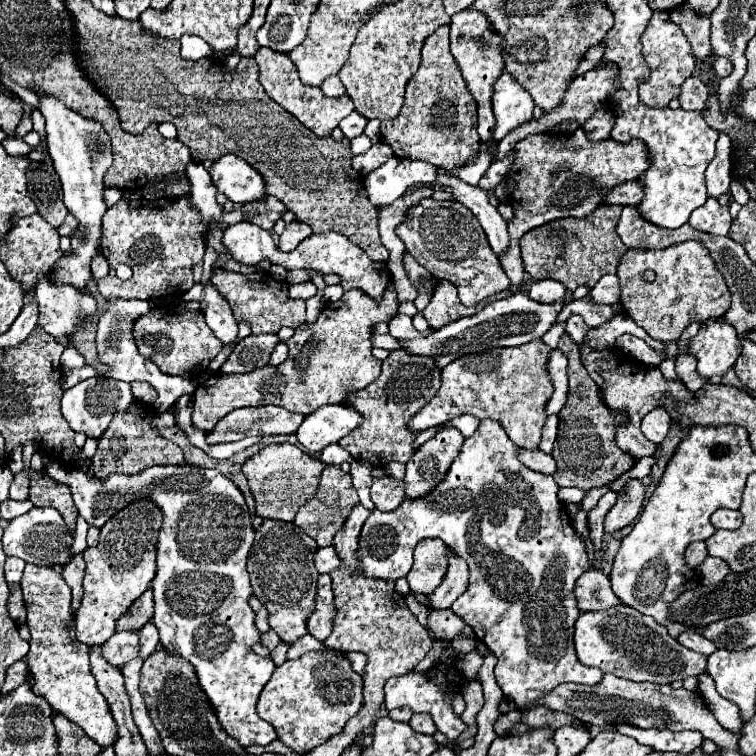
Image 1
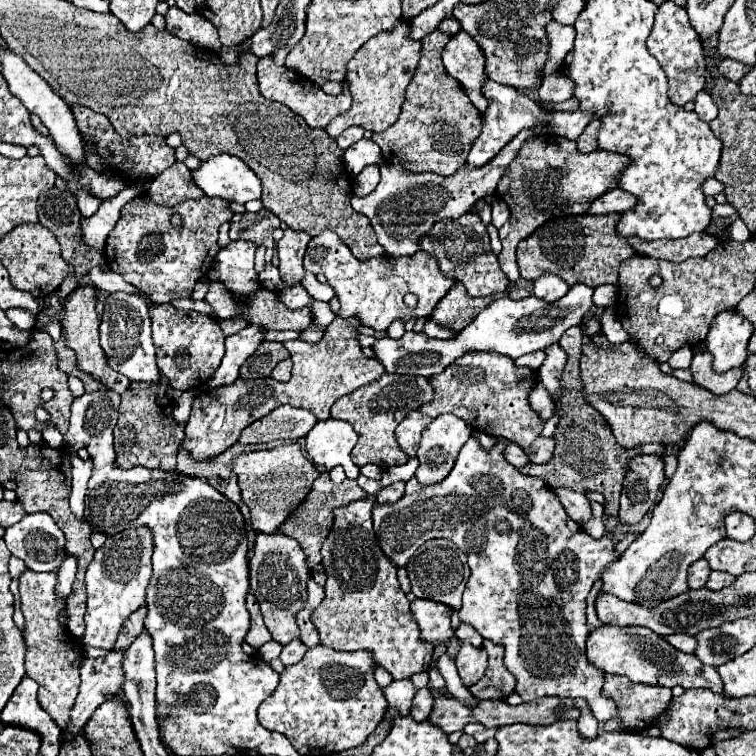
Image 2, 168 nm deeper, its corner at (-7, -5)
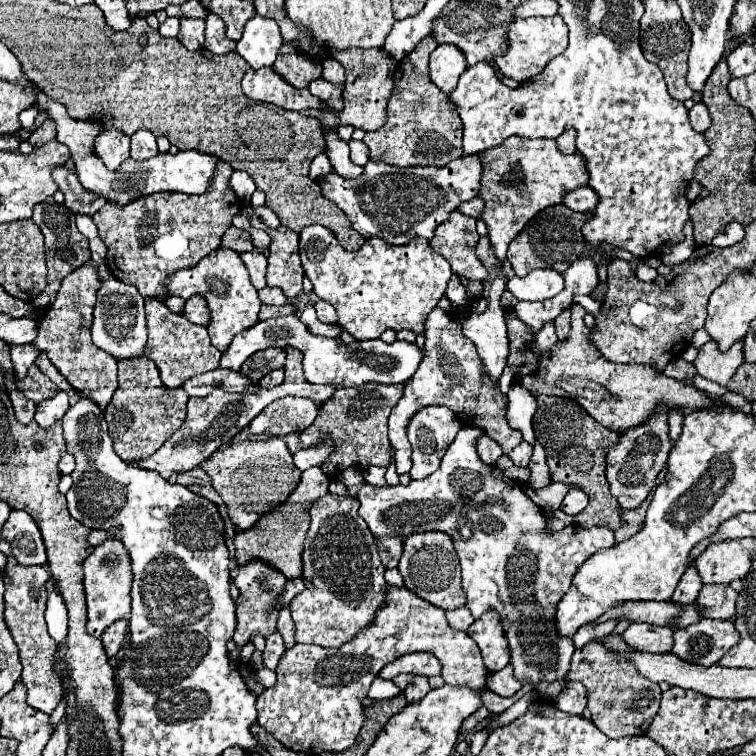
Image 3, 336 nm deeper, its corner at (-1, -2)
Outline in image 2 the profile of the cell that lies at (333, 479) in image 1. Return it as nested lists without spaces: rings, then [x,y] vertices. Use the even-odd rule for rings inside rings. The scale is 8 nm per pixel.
[[[320,473],[320,477],[312,483],[312,491],[308,493],[308,497],[296,507],[294,513],[288,515],[288,521],[284,521],[284,525],[280,525],[278,533],[288,535],[292,539],[298,541],[298,545],[304,549],[306,557],[308,557],[308,567],[314,569],[320,563],[320,545],[324,541],[324,537],[328,537],[328,531],[332,529],[332,509],[334,507],[344,507],[356,499],[364,499],[366,491],[362,491],[358,487],[356,481],[342,481],[340,485],[334,485],[328,477],[328,473]]]

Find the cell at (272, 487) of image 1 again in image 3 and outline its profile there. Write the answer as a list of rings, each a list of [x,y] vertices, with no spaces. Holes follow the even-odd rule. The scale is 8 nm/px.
[[[268,438],[264,442],[246,440],[216,450],[200,466],[212,476],[212,486],[218,490],[224,504],[228,506],[232,522],[242,530],[252,528],[266,512],[280,506],[290,496],[290,492],[294,492],[302,478],[302,472],[294,466],[292,454],[282,438]]]

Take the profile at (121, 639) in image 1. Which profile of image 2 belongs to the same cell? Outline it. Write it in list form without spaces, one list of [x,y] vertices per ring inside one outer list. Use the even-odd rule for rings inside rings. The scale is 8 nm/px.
[[[110,651],[106,657],[84,659],[80,665],[80,693],[70,711],[70,725],[64,731],[64,741],[72,741],[82,733],[92,711],[100,707],[110,693],[118,693],[124,681],[122,651]]]

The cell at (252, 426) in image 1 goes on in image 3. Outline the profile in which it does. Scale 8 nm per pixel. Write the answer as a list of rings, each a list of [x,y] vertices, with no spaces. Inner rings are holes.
[[[286,396],[268,404],[248,426],[252,434],[286,436],[290,432],[306,430],[318,414],[318,406],[308,398]]]

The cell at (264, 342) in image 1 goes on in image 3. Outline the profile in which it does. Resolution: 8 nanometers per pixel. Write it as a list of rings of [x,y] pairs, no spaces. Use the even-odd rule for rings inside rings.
[[[270,346],[266,350],[258,350],[256,354],[252,354],[240,368],[240,372],[250,378],[254,384],[258,384],[258,380],[266,374],[270,374],[276,368],[282,368],[286,360],[286,352],[282,348]]]

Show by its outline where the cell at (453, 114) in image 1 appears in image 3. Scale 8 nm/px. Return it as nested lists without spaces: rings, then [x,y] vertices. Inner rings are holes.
[[[426,36],[416,44],[416,48],[402,58],[394,72],[394,90],[388,102],[388,120],[376,132],[366,132],[364,142],[370,148],[370,160],[380,160],[394,166],[446,166],[450,160],[462,156],[462,120],[458,118],[458,108],[454,108],[448,94],[438,90],[428,76],[428,58],[436,48],[434,36]]]

